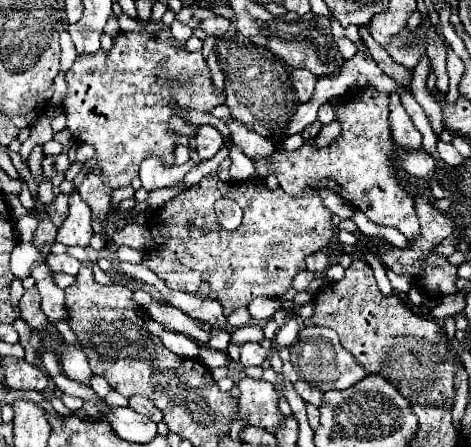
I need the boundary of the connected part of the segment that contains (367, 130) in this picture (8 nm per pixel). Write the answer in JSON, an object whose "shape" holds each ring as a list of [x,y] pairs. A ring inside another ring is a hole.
{"shape":[[[363,89],[353,99],[339,101],[335,115],[343,125],[343,133],[325,149],[315,149],[311,141],[291,153],[274,152],[267,158],[270,166],[273,162],[279,174],[279,186],[289,193],[305,193],[307,189],[333,189],[333,193],[343,195],[347,189],[347,203],[363,211],[373,223],[397,227],[407,239],[419,237],[419,221],[415,213],[415,203],[411,195],[403,189],[393,167],[393,153],[397,145],[391,141],[391,131],[387,125],[387,103],[389,95]],[[291,167],[291,169],[289,169]],[[297,173],[297,175],[295,175]]]}

